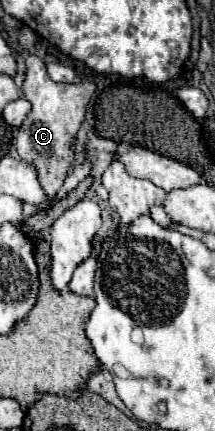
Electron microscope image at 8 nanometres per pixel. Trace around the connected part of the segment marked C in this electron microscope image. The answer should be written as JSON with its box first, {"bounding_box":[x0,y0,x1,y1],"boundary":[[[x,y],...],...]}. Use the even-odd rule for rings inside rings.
{"bounding_box":[16,54,96,196],"boundary":[[[30,54],[26,58],[26,80],[22,84],[22,92],[24,92],[24,98],[32,104],[32,110],[18,130],[16,150],[22,160],[36,166],[38,180],[50,196],[56,194],[56,190],[62,186],[66,178],[66,170],[74,158],[70,144],[82,126],[86,108],[94,90],[96,86],[92,82],[58,84],[48,76],[46,64],[38,56]]]}

